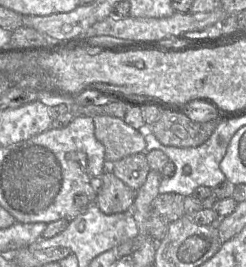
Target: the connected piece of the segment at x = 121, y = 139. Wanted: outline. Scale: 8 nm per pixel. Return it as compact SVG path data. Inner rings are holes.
M107 115L93 117L95 137L105 147L106 170L129 155L146 152L145 130L136 130L123 119Z

